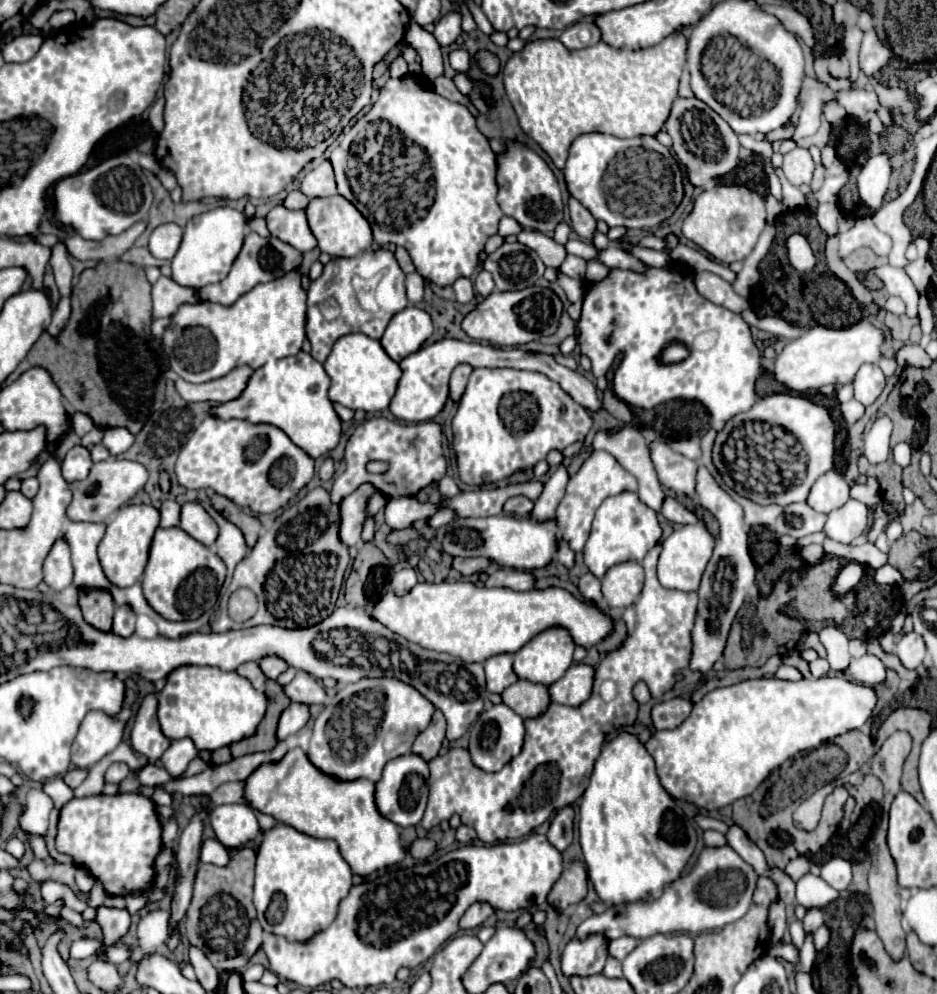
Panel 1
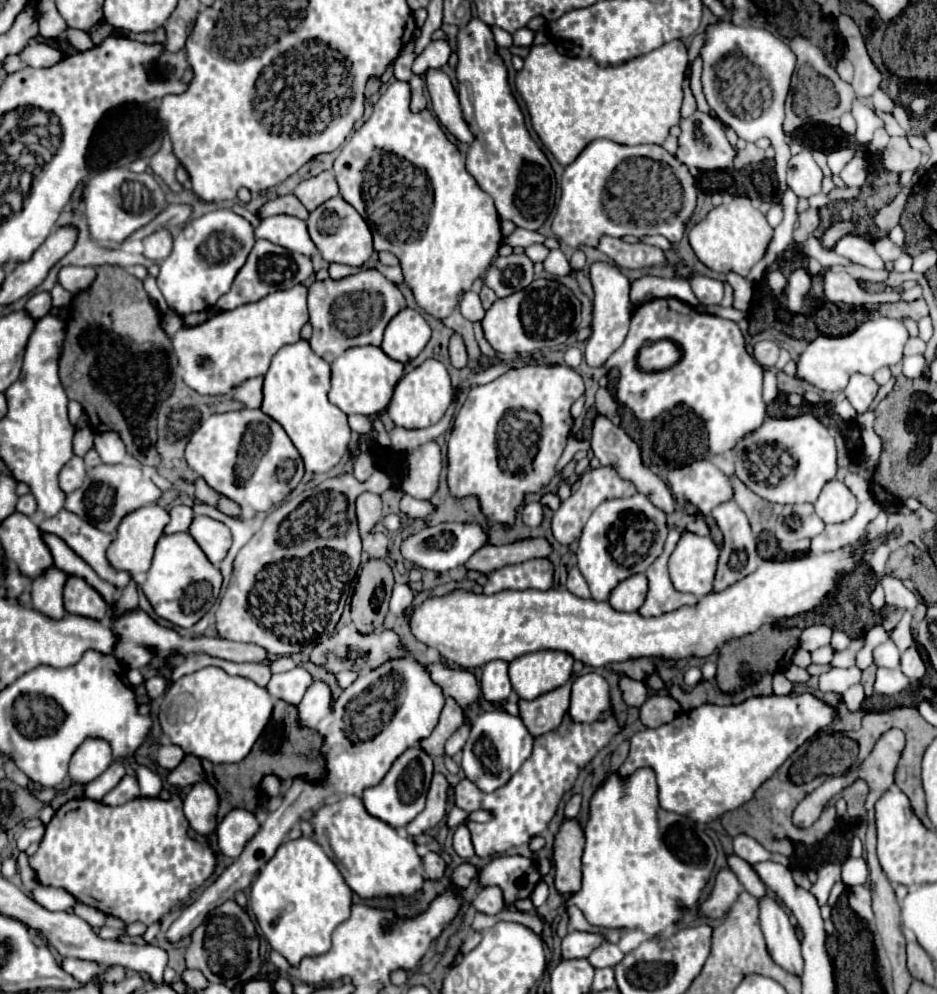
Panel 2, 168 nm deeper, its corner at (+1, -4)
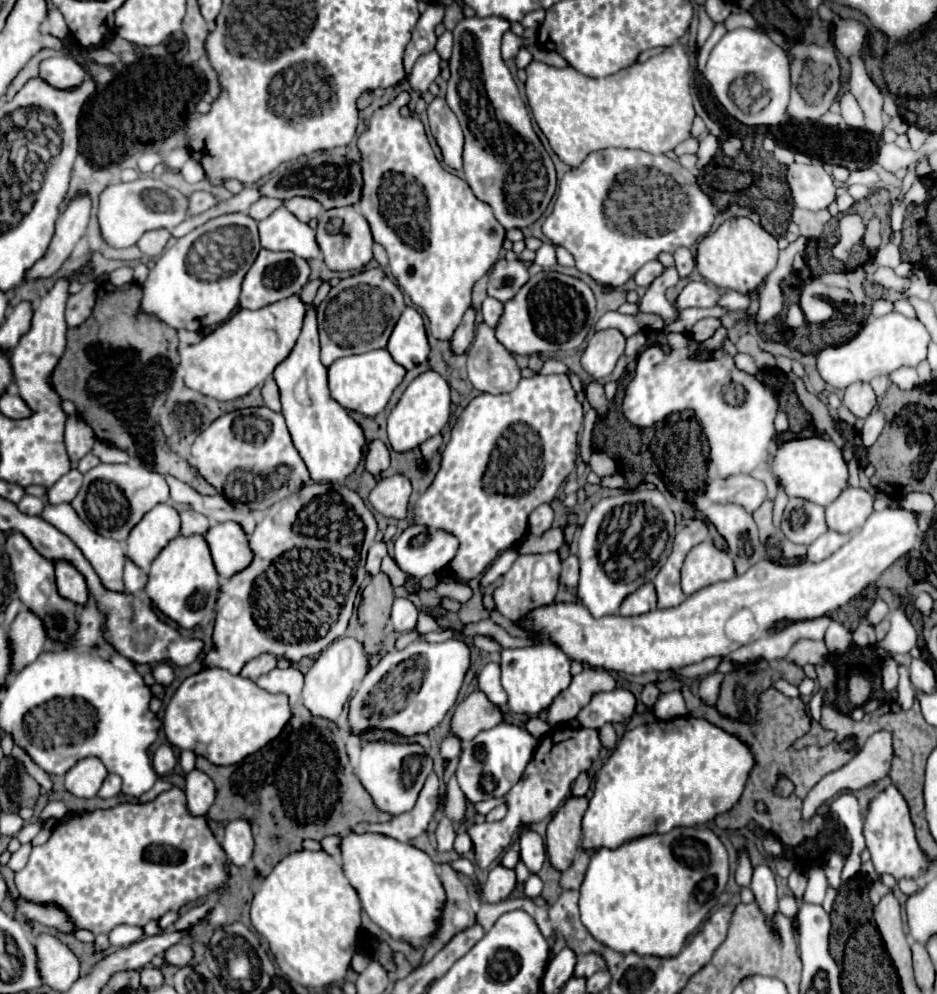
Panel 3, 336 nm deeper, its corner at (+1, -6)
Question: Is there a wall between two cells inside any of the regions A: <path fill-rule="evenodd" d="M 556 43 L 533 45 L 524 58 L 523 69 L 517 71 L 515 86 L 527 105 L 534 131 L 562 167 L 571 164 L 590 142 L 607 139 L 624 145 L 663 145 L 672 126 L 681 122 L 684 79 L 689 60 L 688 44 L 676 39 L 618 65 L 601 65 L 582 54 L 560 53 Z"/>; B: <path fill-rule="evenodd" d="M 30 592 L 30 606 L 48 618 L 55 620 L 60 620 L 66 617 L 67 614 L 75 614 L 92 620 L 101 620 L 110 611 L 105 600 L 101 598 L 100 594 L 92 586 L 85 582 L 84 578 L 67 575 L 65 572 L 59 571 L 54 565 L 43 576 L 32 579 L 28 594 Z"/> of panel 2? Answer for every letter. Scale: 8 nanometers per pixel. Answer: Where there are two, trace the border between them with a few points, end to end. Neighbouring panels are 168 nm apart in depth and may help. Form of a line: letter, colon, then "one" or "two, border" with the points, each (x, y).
A: one
B: two, border (68, 575), (62, 590), (63, 606), (67, 613)

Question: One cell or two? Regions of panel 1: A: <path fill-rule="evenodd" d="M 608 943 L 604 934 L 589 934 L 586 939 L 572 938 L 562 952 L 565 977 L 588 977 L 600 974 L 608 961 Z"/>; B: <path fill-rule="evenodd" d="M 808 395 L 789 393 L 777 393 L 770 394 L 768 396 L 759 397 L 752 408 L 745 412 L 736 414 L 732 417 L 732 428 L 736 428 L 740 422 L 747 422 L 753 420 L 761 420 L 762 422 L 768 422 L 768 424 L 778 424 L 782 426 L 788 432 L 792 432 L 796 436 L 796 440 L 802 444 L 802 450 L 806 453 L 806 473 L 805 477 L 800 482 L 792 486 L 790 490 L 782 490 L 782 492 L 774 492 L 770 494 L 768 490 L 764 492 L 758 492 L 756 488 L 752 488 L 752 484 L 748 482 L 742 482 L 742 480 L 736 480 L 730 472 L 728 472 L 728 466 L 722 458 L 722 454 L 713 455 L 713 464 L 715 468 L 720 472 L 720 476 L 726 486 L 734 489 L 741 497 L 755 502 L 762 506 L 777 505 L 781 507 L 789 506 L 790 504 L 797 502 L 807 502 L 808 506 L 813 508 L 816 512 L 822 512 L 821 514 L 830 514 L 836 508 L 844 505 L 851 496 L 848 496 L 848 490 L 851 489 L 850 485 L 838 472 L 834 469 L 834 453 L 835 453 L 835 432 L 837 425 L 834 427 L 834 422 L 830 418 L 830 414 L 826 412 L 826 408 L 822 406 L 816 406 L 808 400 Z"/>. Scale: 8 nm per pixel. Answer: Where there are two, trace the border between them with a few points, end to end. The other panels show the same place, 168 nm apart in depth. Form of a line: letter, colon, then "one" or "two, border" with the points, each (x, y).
A: one
B: two, border (833, 469), (825, 471), (813, 482), (806, 500)

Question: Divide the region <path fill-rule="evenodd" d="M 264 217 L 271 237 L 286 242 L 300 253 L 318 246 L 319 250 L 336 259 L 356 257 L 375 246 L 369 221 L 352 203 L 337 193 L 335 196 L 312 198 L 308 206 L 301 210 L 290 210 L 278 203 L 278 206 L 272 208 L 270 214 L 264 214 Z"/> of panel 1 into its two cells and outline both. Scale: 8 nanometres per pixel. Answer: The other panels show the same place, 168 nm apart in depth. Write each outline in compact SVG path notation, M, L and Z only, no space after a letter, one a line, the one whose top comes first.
M336 193L335 196L312 198L305 212L310 231L316 238L319 250L330 254L333 259L356 257L374 248L373 232L369 221L344 196Z
M278 203L276 208L270 210L270 214L264 214L266 225L271 237L276 237L286 242L300 253L314 249L317 246L307 221L305 209L290 210Z

